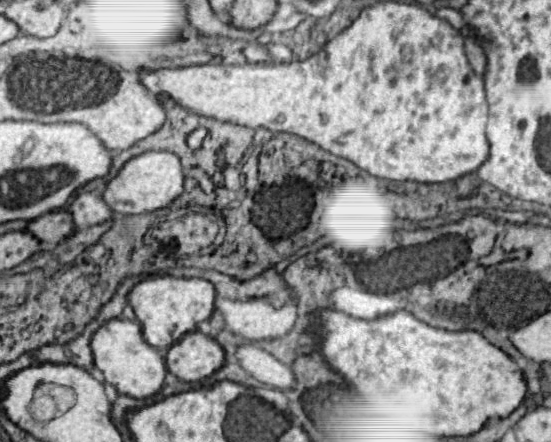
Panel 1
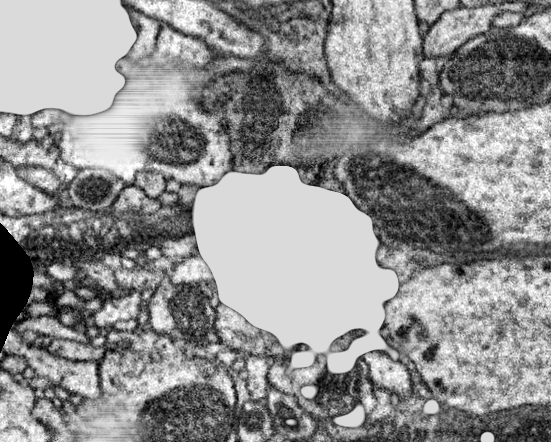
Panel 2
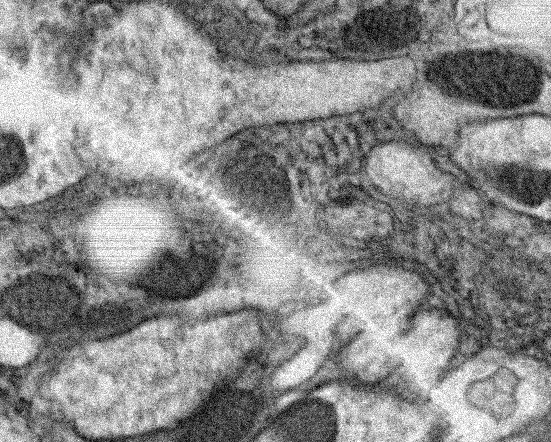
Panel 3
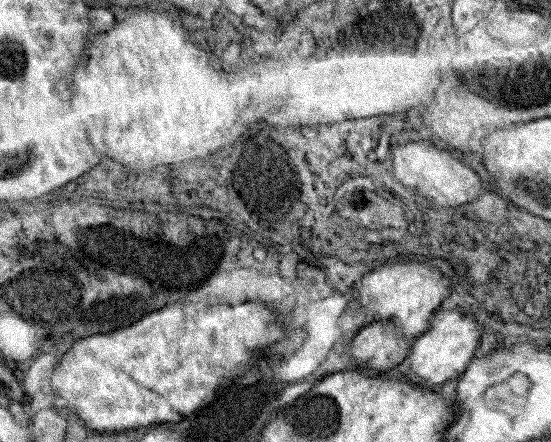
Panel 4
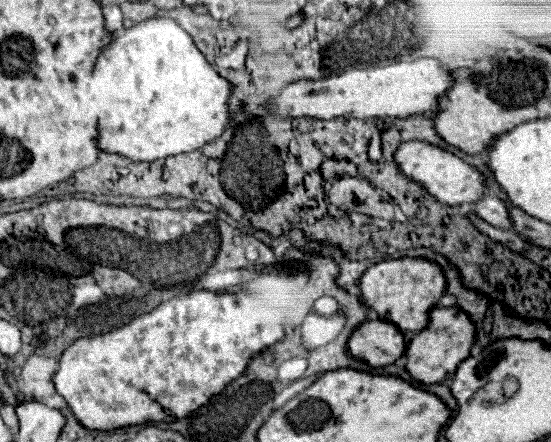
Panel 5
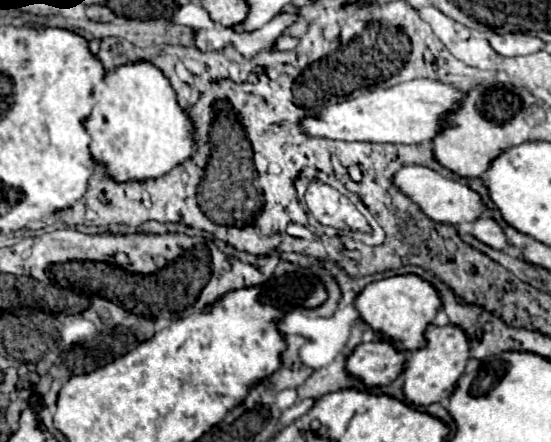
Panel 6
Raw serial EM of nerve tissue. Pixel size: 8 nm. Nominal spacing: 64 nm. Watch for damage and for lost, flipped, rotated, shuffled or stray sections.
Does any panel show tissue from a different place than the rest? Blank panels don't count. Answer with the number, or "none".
2

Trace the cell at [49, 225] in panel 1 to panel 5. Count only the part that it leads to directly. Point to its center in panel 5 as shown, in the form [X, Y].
[544, 235]

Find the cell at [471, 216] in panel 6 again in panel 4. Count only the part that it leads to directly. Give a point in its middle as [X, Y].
[444, 180]

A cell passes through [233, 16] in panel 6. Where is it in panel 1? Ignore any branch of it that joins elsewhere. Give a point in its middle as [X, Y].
[256, 6]

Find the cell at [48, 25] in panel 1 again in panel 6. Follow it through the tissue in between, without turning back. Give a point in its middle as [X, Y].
[509, 45]

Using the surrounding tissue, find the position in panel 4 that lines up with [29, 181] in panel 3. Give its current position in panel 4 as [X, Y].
[31, 174]

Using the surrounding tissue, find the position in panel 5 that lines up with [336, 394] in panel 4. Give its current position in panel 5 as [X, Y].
[327, 395]

